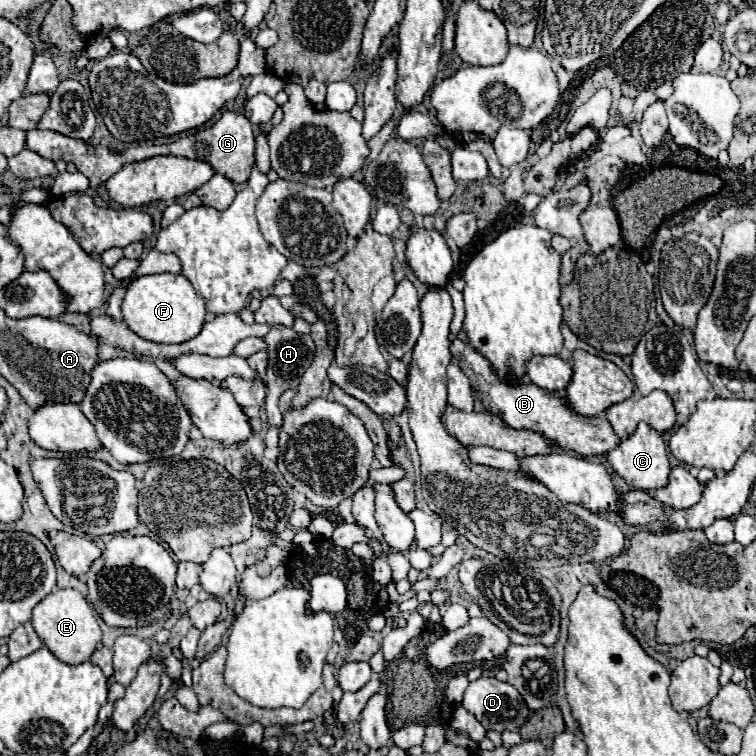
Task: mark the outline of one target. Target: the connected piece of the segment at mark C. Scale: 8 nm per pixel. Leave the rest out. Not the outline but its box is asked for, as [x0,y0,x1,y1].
[608,422,670,490]

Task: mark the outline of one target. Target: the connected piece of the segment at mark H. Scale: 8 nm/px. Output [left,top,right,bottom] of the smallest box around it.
[264,326,314,428]

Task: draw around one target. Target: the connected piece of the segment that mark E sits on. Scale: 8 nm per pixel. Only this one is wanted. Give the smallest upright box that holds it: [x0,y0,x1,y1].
[32,588,102,664]

